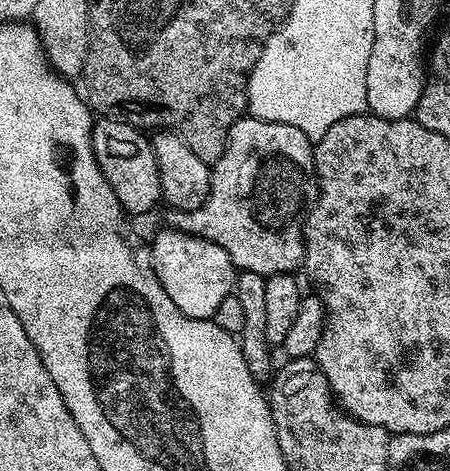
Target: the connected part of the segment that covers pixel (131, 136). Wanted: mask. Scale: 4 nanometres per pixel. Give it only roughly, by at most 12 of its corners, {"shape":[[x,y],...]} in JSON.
{"shape":[[111,117],[90,152],[127,214],[160,205],[154,142]]}

